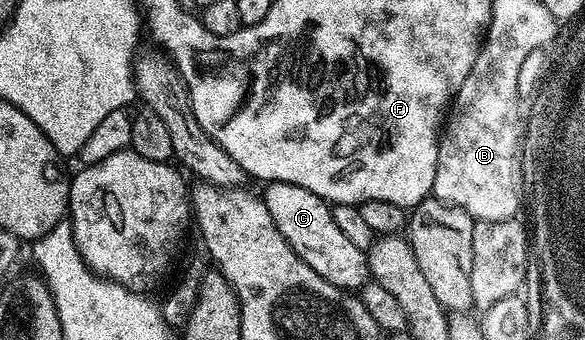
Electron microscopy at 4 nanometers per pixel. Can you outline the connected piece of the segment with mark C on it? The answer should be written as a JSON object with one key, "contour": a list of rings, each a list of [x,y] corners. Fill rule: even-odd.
{"contour":[[[270,181],[265,187],[264,202],[268,213],[272,213],[272,221],[309,270],[311,267],[320,278],[327,279],[334,287],[361,289],[366,286],[371,278],[367,252],[352,245],[352,241],[344,237],[340,225],[336,225],[334,212],[327,200],[291,183]]]}

